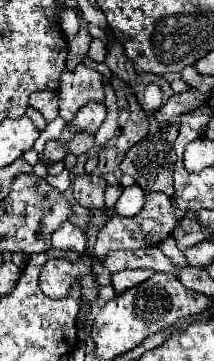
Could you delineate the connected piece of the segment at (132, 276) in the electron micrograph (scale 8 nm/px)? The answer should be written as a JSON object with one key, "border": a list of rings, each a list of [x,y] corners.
{"border":[[[139,268],[136,270],[123,270],[123,272],[115,272],[111,282],[113,282],[113,288],[115,292],[123,292],[139,282],[143,282],[149,279],[154,274],[153,270]]]}

